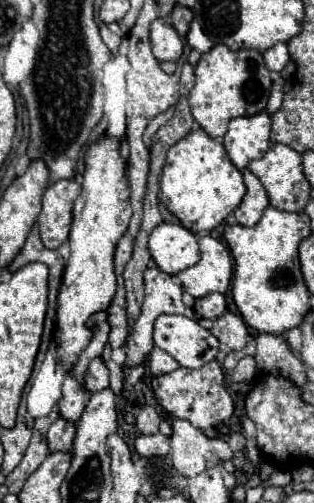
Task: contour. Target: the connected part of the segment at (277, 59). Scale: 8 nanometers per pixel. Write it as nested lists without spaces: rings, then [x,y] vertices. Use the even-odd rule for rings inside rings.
[[[282,42],[264,52],[264,62],[266,62],[268,70],[280,72],[288,64],[288,60],[290,60],[290,52],[288,52],[288,46]]]

